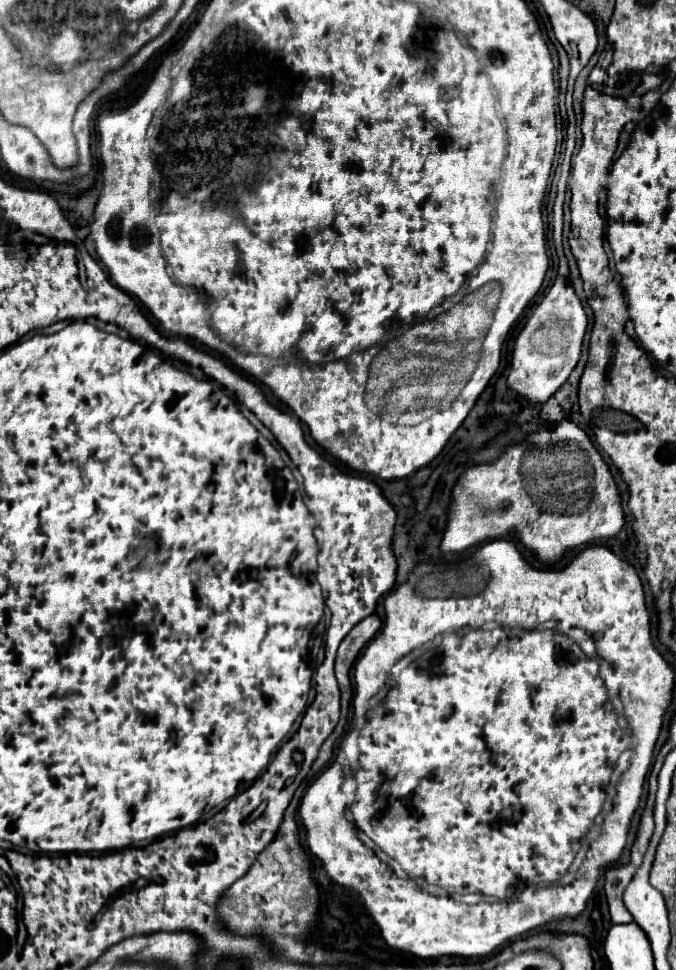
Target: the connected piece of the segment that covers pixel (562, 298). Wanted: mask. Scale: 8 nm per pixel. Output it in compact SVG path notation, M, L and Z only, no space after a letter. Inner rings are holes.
M565 265L561 273L557 273L557 279L545 299L537 305L537 309L515 339L507 385L531 403L545 403L567 381L569 373L577 365L585 331L587 315L571 287L569 269Z

